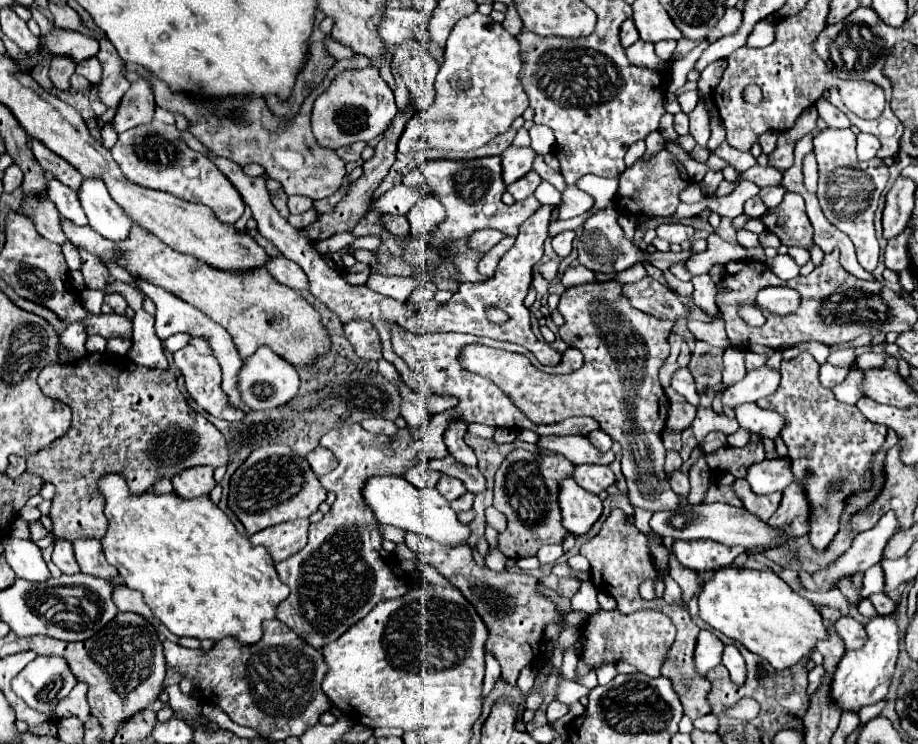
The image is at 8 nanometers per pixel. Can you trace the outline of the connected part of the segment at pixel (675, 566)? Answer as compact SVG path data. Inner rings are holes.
M663 538L663 544L669 550L669 566L670 576L678 582L678 586L682 588L682 600L684 602L690 602L692 596L700 590L700 584L702 580L696 576L694 570L688 570L684 566L680 566L680 562L676 562L676 557L672 552L672 545L674 540L672 538Z

